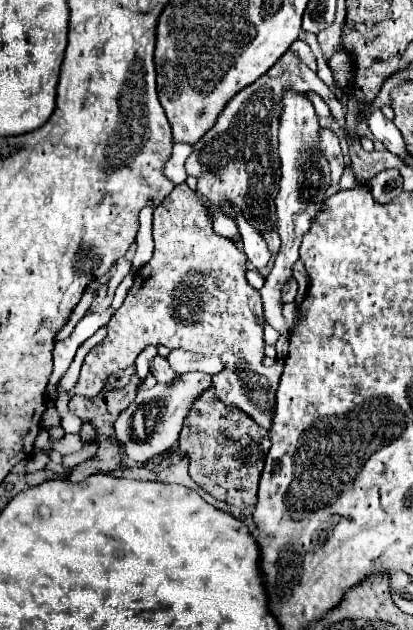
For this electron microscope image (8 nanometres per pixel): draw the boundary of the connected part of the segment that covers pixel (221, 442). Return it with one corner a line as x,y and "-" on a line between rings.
212,388
194,402
178,438
178,452
188,454
190,460
190,478
210,496
234,508
248,508
256,504
258,480
268,450
268,430
258,426
236,406
226,406
218,400

